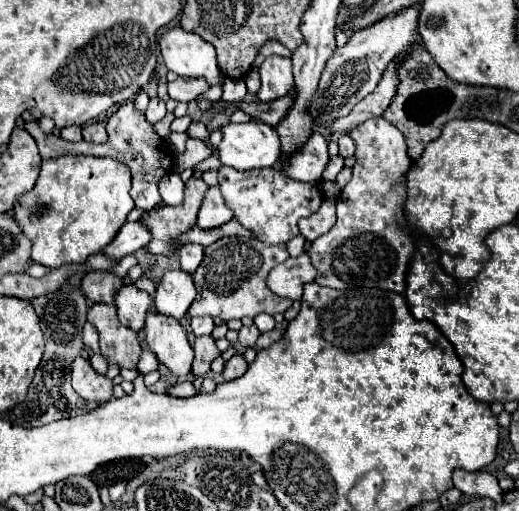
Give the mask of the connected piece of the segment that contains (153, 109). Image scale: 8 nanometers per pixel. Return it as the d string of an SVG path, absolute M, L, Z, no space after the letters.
M151 98L151 102L149 102L149 106L147 106L147 112L145 112L145 118L151 122L151 124L155 124L155 122L159 122L163 116L165 116L165 102L161 100L161 98Z

